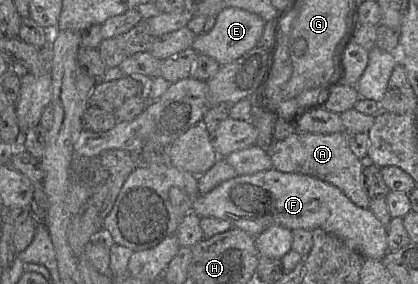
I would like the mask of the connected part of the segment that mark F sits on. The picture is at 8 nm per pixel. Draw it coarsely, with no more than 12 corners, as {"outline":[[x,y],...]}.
{"outline":[[271,168],[198,195],[192,212],[256,238],[322,229],[366,259],[388,252],[369,208]]}

